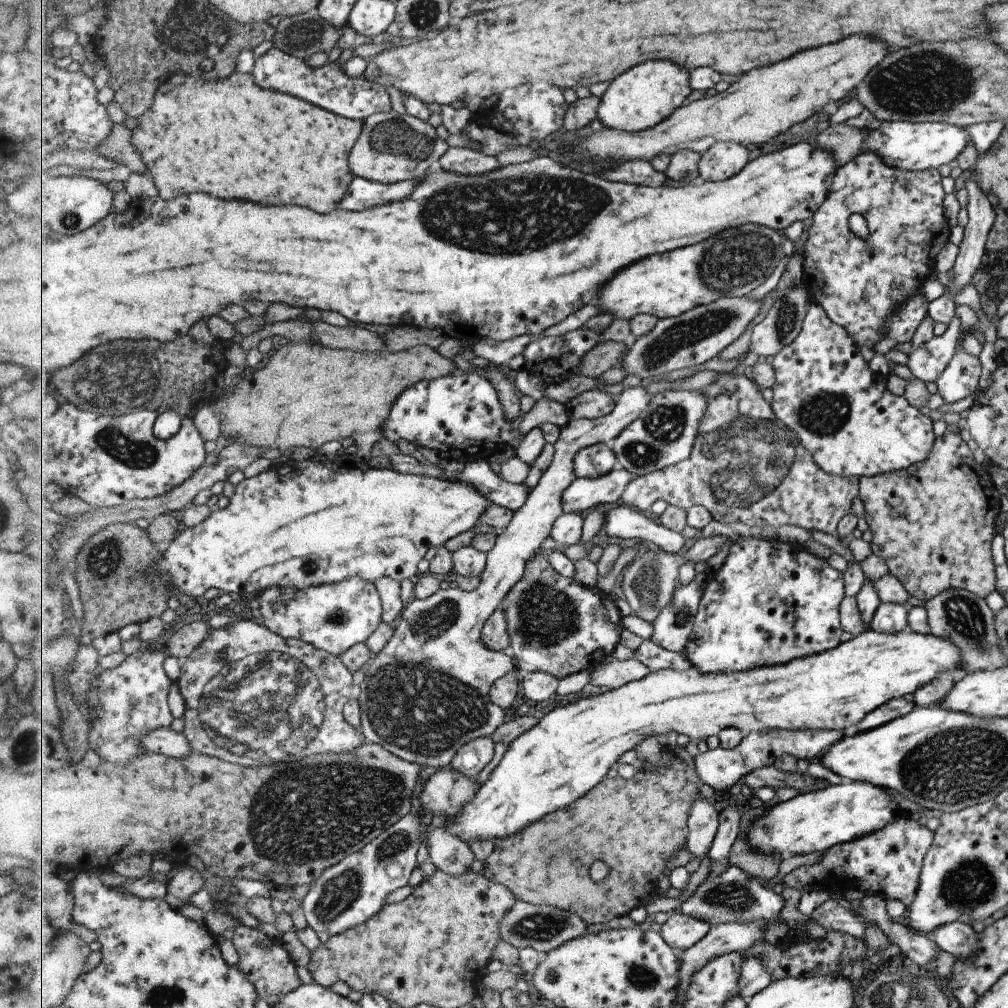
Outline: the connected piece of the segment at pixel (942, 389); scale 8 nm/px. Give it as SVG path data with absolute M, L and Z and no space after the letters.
M958 350L938 378L934 390L941 394L946 403L968 398L978 388L980 369L977 356Z

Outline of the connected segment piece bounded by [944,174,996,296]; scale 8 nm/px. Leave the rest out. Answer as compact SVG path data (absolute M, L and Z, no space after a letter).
M973 174L966 181L966 190L969 194L967 211L968 224L964 228L963 241L959 244L958 258L956 258L953 271L954 282L944 280L950 294L958 292L972 280L972 276L979 270L982 264L986 241L992 224L996 220L995 207L990 203L985 192L980 190L977 181L973 180Z

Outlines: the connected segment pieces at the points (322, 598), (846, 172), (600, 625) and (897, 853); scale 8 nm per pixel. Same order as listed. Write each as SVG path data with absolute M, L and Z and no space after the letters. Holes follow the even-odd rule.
M358 575L339 583L321 584L319 587L311 586L305 589L269 588L262 594L260 610L265 624L284 638L307 640L320 650L341 657L357 644L367 643L380 628L383 623L382 618L384 618L384 603L378 585Z
M860 153L850 163L846 163L836 170L833 183L830 185L827 198L819 210L812 216L812 226L809 228L809 237L805 244L805 256L803 258L802 284L807 288L811 302L819 304L836 324L842 325L855 340L856 344L873 348L873 344L883 337L883 322L891 315L912 293L918 291L936 266L936 258L942 247L949 241L950 226L944 216L943 200L945 197L942 189L942 176L937 169L923 171L903 171L888 166L876 153ZM854 213L860 213L866 218L870 234L867 238L860 238L848 227L848 218Z
M541 551L528 565L527 574L507 596L504 608L508 613L509 628L512 635L511 653L518 660L518 666L529 673L550 672L558 678L566 678L583 669L593 670L604 662L620 645L624 617L616 598L598 588L588 588L577 583L575 577L562 576L552 566L549 554Z
M901 815L885 824L885 827L872 831L870 834L832 847L820 857L819 862L812 865L800 865L785 876L784 883L800 892L804 889L827 889L827 892L839 894L841 897L846 896L850 890L861 889L864 893L882 897L885 901L887 899L899 900L908 908L912 900L916 898L923 860L933 838L934 833L926 825L920 825L918 821Z

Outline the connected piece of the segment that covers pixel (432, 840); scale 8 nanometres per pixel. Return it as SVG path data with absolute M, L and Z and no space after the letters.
M445 824L431 828L427 844L430 860L440 870L456 876L470 873L476 854L463 838L449 833Z

